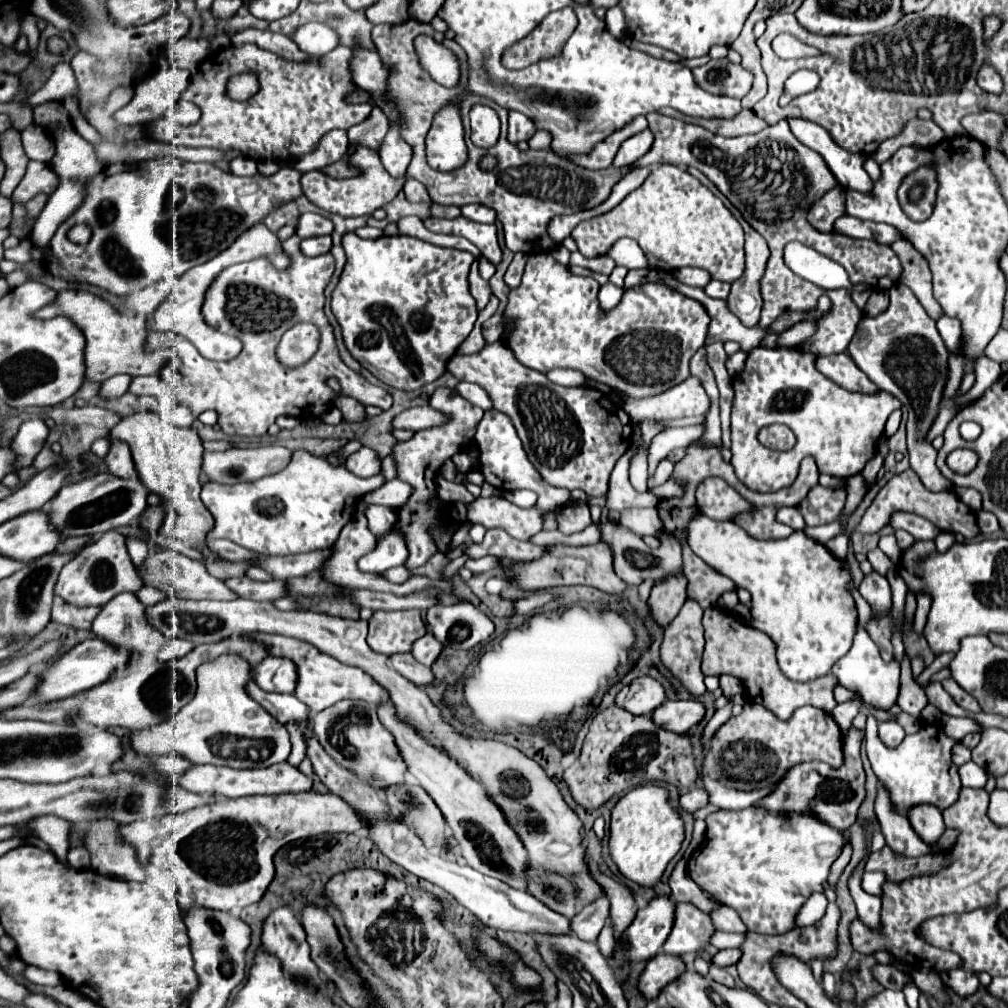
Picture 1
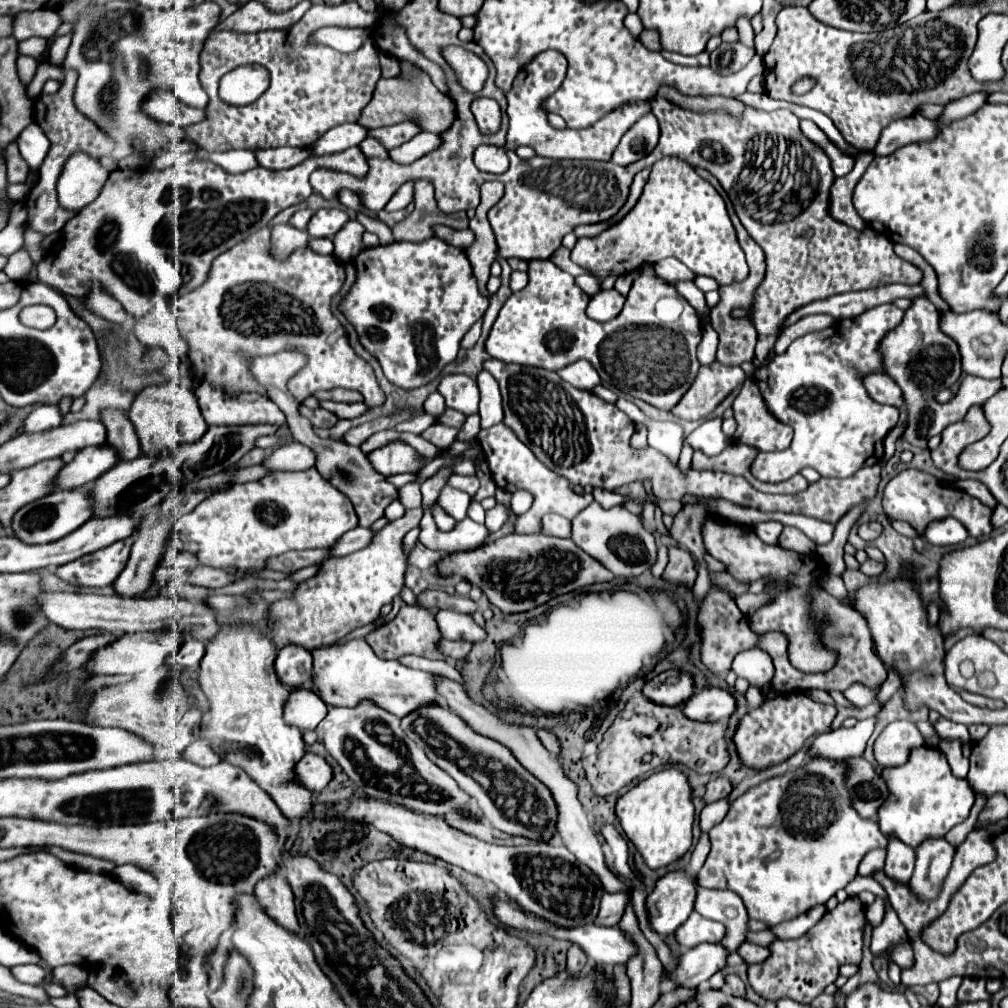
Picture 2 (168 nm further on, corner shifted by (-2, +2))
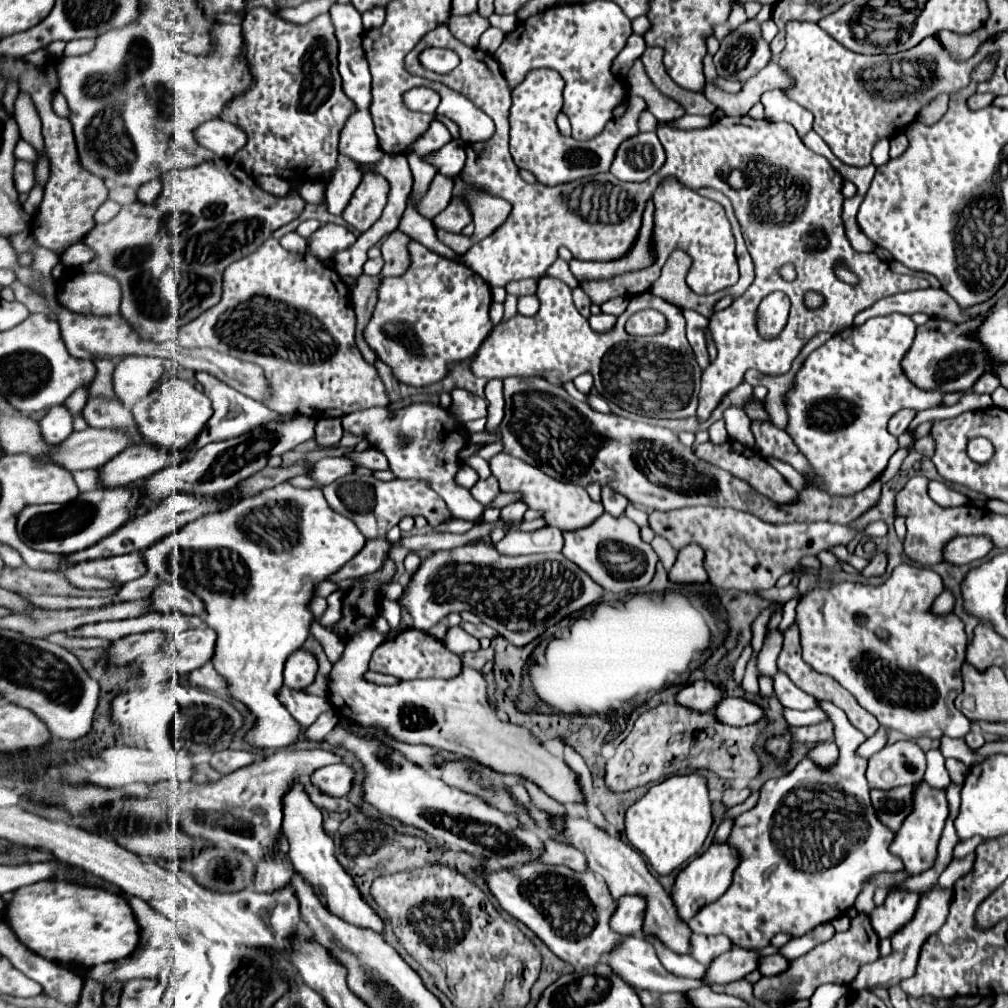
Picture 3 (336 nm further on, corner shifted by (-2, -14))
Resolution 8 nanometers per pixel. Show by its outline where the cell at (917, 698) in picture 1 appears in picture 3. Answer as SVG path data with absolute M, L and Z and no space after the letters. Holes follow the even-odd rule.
M941 738L941 752L945 758L957 758L963 760L967 766L973 766L983 760L983 756L975 756L971 748L963 740L953 740L953 738Z

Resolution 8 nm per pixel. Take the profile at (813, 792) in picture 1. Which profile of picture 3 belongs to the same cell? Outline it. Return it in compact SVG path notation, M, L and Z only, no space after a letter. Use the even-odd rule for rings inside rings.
M911 786L891 788L891 792L871 790L871 802L881 824L897 832L905 816L911 812Z

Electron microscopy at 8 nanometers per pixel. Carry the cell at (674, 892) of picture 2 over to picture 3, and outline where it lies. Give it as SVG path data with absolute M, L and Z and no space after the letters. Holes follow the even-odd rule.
M711 844L711 848L697 856L689 866L685 866L677 880L675 880L675 886L673 886L673 902L677 904L677 916L681 916L681 920L689 922L703 906L711 904L713 900L717 900L731 884L731 876L733 876L733 870L737 868L739 864L739 858L737 858L737 852L727 846L727 844Z

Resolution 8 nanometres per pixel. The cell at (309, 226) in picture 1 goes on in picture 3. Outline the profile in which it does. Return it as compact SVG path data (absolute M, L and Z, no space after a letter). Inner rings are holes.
M325 224L307 240L307 252L317 256L319 260L327 260L333 258L337 252L349 248L355 240L355 234L349 232L345 226Z

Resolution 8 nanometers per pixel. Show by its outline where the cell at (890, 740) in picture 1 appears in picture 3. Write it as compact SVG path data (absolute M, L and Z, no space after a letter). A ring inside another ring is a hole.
M913 740L887 744L869 758L867 782L871 788L889 790L903 784L921 782L925 774L925 752Z

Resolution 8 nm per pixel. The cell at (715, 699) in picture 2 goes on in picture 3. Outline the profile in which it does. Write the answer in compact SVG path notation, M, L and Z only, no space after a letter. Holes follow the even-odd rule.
M725 696L721 700L721 704L717 704L715 708L715 716L717 720L721 720L721 724L729 724L729 726L747 726L747 724L755 724L763 718L763 710L755 704L745 702L743 698L729 698Z

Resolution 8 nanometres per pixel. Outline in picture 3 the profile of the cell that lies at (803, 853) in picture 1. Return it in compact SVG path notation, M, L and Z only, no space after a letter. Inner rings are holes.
M821 702L821 708L829 714L829 720L834 725L834 742L841 750L837 764L833 764L833 768L817 768L813 760L805 758L791 774L769 780L761 786L757 804L735 820L727 838L727 844L739 852L739 868L733 872L733 882L719 900L701 908L701 912L689 922L693 932L725 934L741 948L763 948L779 932L799 938L817 924L831 922L839 914L845 914L853 906L861 890L861 882L867 876L903 868L903 862L893 860L893 854L889 852L893 832L885 828L873 812L869 784L865 778L867 760L855 756L855 750L865 740L865 734L853 728L845 712L831 702Z

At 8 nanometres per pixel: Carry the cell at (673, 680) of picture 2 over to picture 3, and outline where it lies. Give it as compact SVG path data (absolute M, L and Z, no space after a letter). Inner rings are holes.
M697 680L693 684L683 686L677 694L675 694L675 702L687 708L693 708L695 712L709 712L715 708L717 700L719 700L721 690L707 682L707 680Z

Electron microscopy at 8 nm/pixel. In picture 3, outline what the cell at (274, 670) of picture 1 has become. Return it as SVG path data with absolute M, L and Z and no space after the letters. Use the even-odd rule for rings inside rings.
M297 650L293 652L293 656L287 658L285 662L285 686L291 690L303 690L309 684L313 684L317 674L317 660L313 654L305 652L305 650Z

